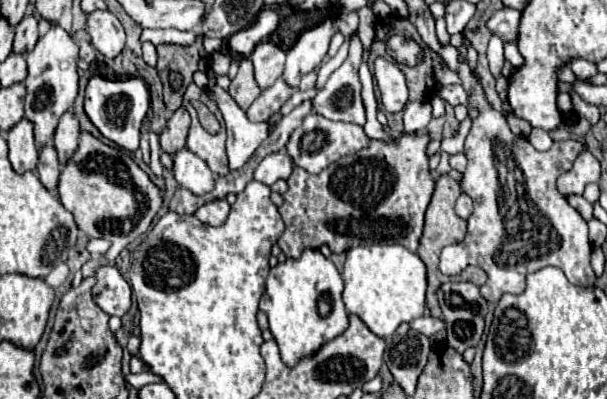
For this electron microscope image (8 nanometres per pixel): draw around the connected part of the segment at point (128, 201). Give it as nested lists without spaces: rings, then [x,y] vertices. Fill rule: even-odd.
[[[90,132],[80,134],[80,146],[60,174],[58,198],[74,214],[80,230],[90,238],[106,238],[112,242],[106,254],[108,262],[114,262],[132,240],[148,230],[162,206],[162,190],[150,176],[124,150],[100,142]]]

